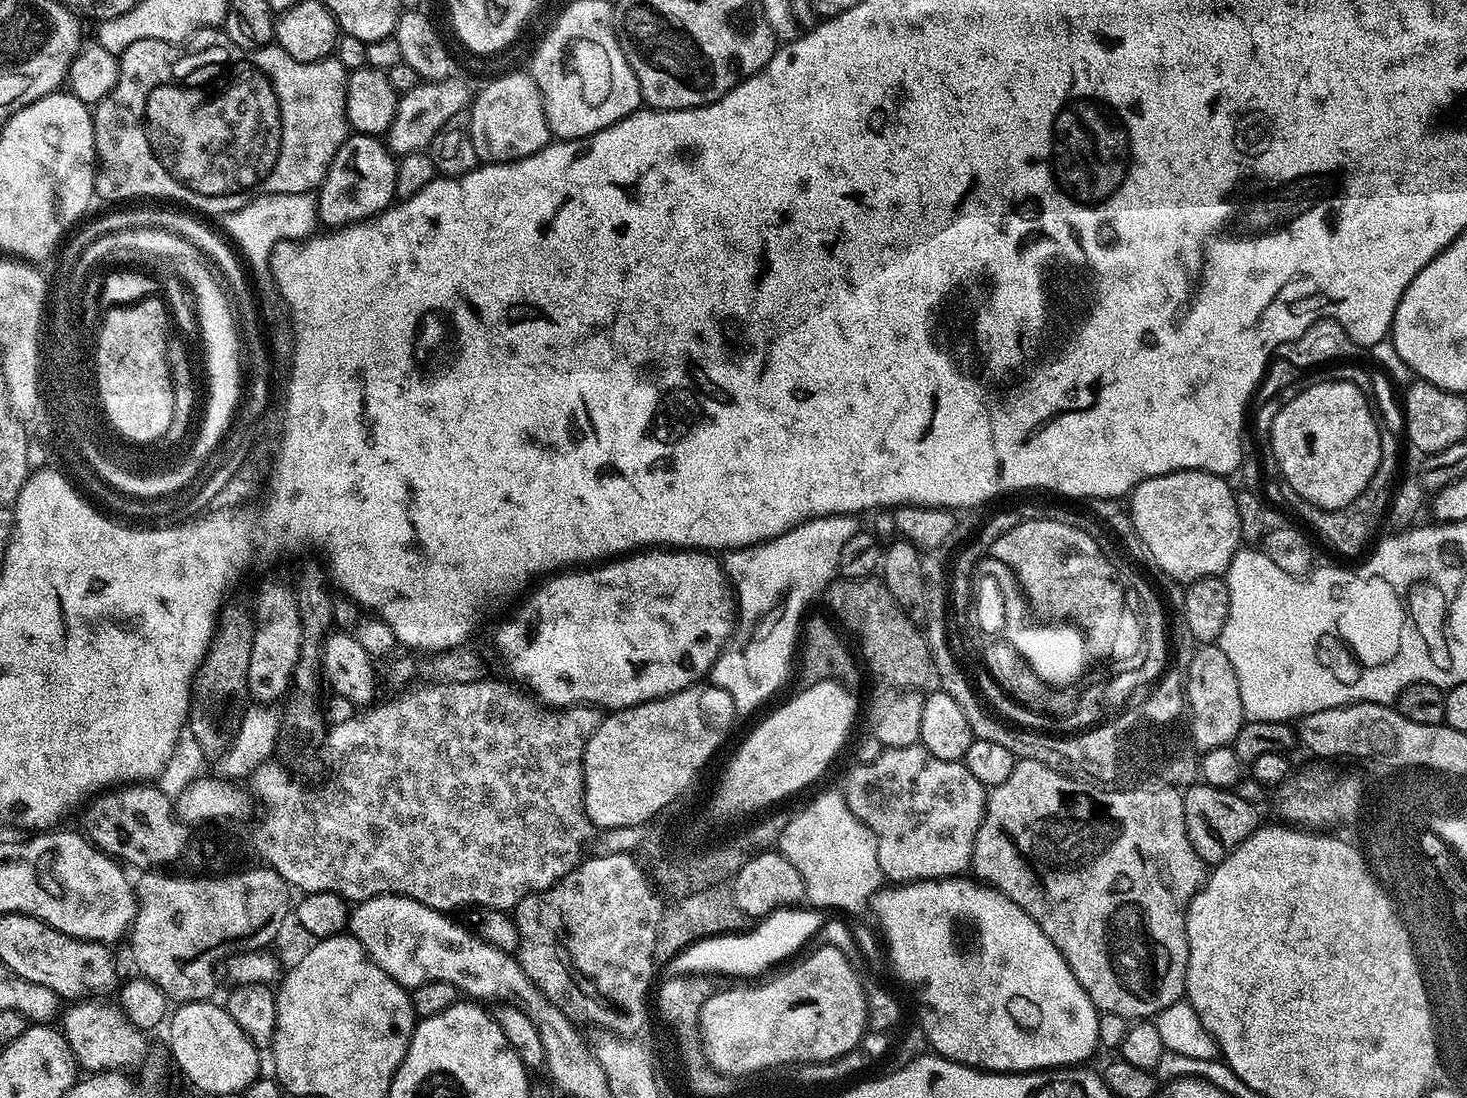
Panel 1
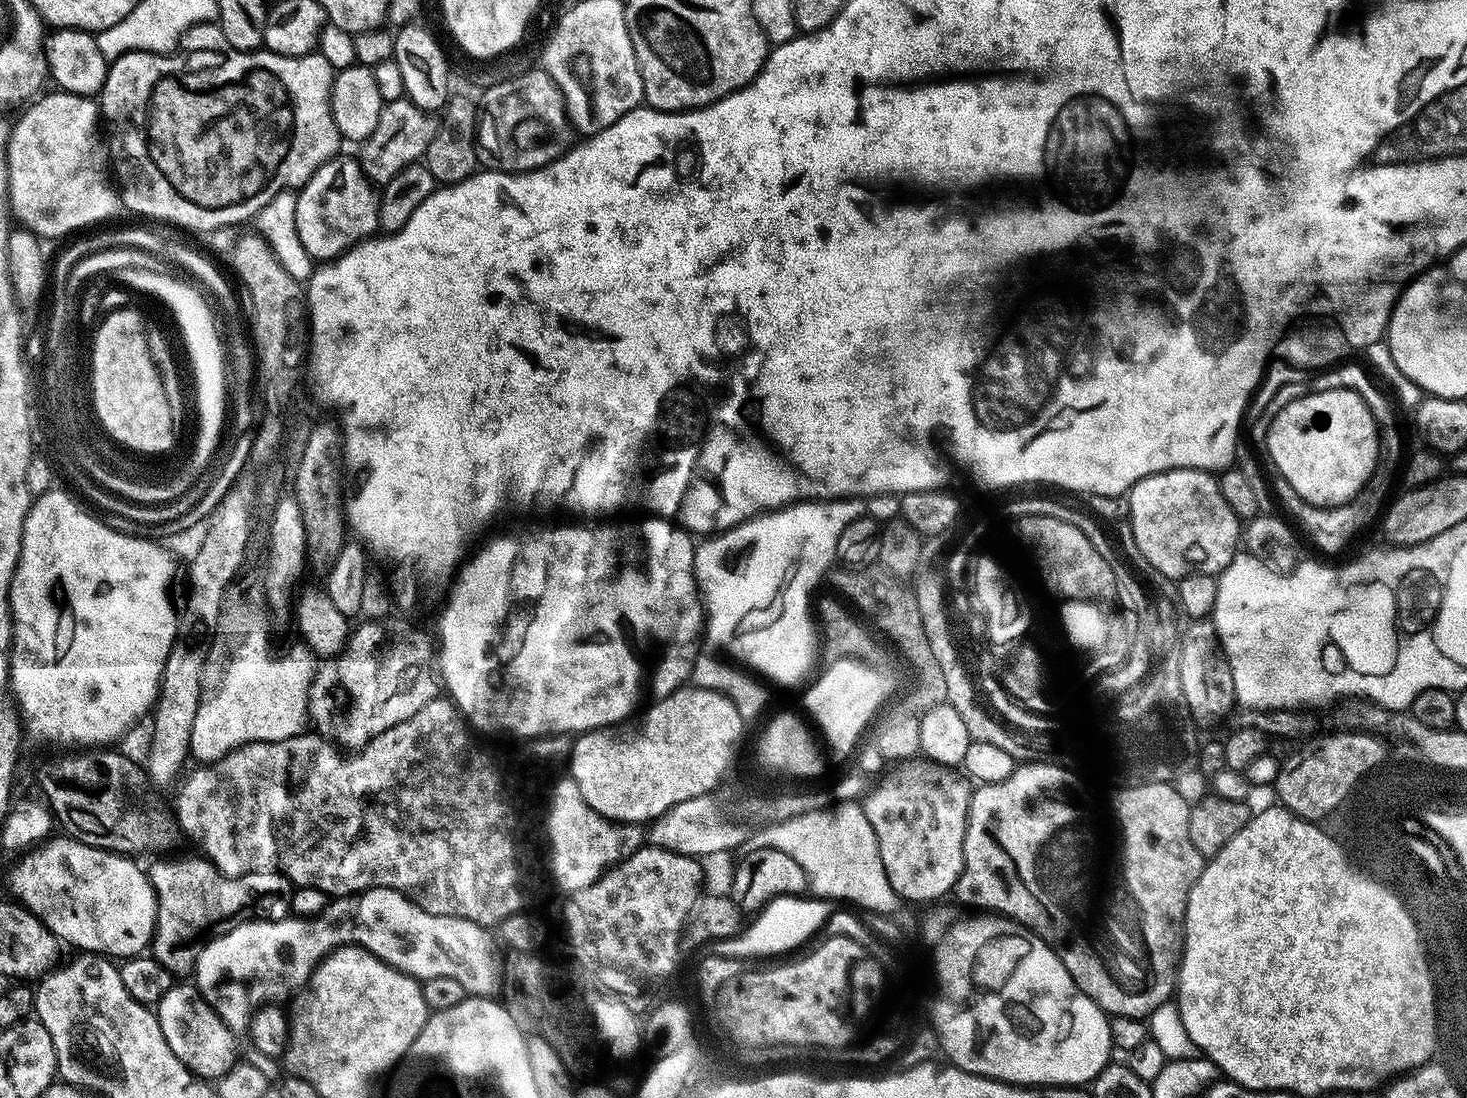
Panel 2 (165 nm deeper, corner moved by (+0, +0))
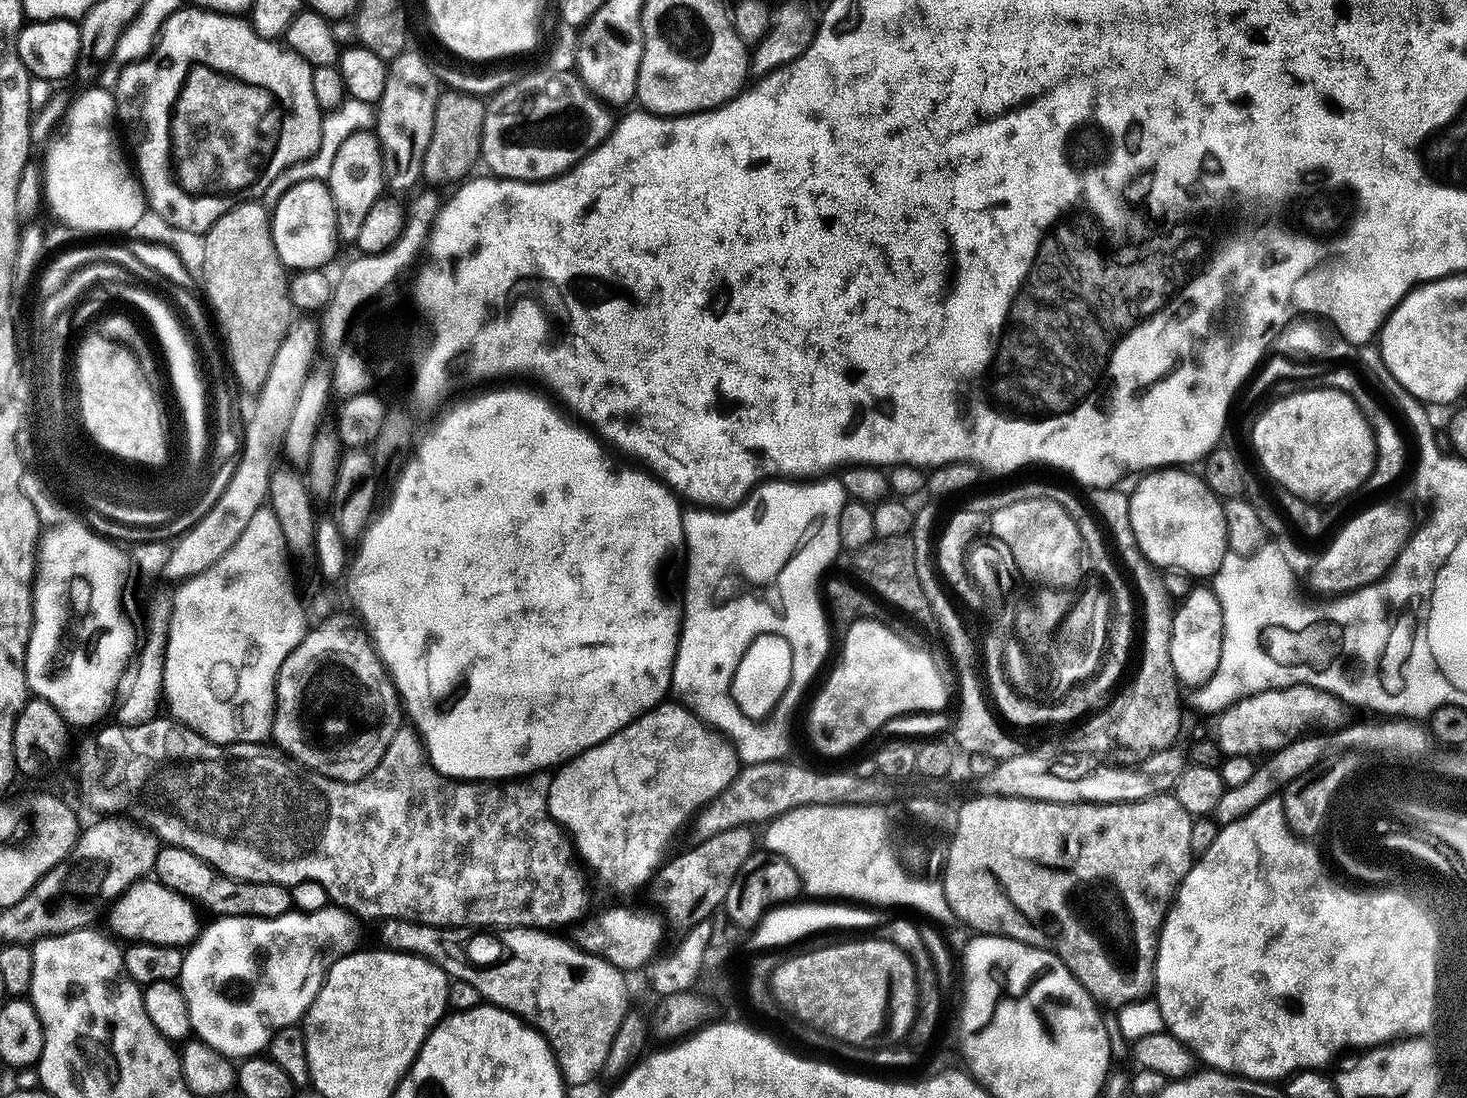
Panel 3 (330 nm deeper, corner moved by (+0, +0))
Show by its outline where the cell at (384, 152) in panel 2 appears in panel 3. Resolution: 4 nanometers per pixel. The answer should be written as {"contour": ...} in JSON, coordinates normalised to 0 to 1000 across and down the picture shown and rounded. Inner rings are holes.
{"contour":[[[256,119],[239,122],[233,133],[230,133],[230,140],[228,140],[223,153],[222,167],[229,189],[229,210],[232,219],[241,220],[244,217],[244,209],[247,209],[249,195],[252,195],[252,188],[255,188],[255,184],[258,184],[263,175],[262,136]]]}

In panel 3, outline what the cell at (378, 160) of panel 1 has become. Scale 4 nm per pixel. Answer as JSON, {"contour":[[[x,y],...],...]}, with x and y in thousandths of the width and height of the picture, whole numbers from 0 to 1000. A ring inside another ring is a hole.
{"contour":[[[211,162],[198,169],[195,177],[187,185],[185,192],[185,216],[190,235],[194,244],[202,248],[218,246],[226,237],[230,223],[229,189],[223,167],[220,163]]]}

